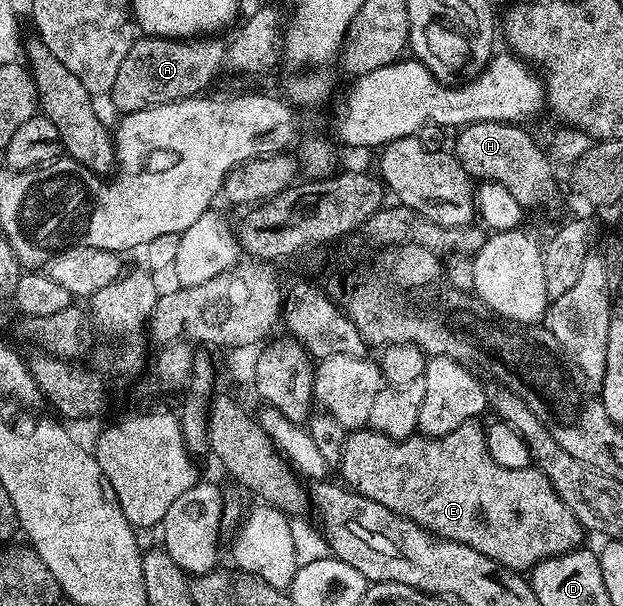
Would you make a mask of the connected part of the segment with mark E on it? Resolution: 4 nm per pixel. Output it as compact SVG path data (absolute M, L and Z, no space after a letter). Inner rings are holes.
M479 420L466 422L440 438L412 436L396 440L370 428L350 431L345 448L339 453L338 477L358 494L413 519L430 534L472 546L511 570L527 572L546 558L580 549L584 545L585 529L561 500L547 476L531 466L505 468L497 464L487 447L487 431L481 423Z

